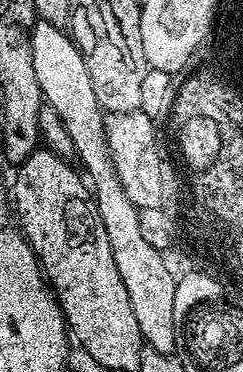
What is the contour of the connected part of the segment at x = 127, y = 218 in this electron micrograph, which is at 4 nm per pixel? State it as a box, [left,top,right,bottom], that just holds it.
[31,21,179,354]

